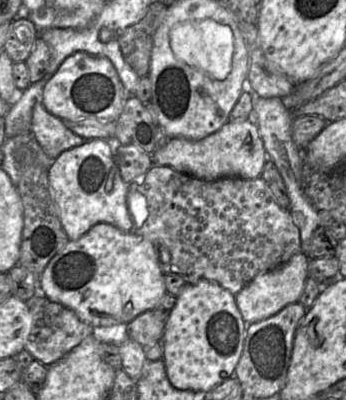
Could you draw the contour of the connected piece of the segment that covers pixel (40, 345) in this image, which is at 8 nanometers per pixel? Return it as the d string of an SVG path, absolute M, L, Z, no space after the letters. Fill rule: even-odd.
M33 296L24 301L31 313L31 328L24 350L33 358L48 367L78 346L86 337L93 334L93 327L82 322L69 308L50 301L46 297Z

